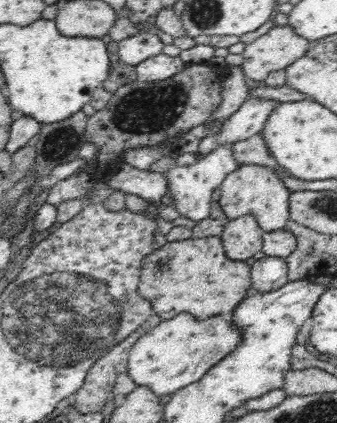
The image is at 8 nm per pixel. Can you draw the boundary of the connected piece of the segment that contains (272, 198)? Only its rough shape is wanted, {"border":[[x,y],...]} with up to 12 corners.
{"border":[[239,165],[220,184],[225,221],[284,229],[290,192],[270,167]]}

